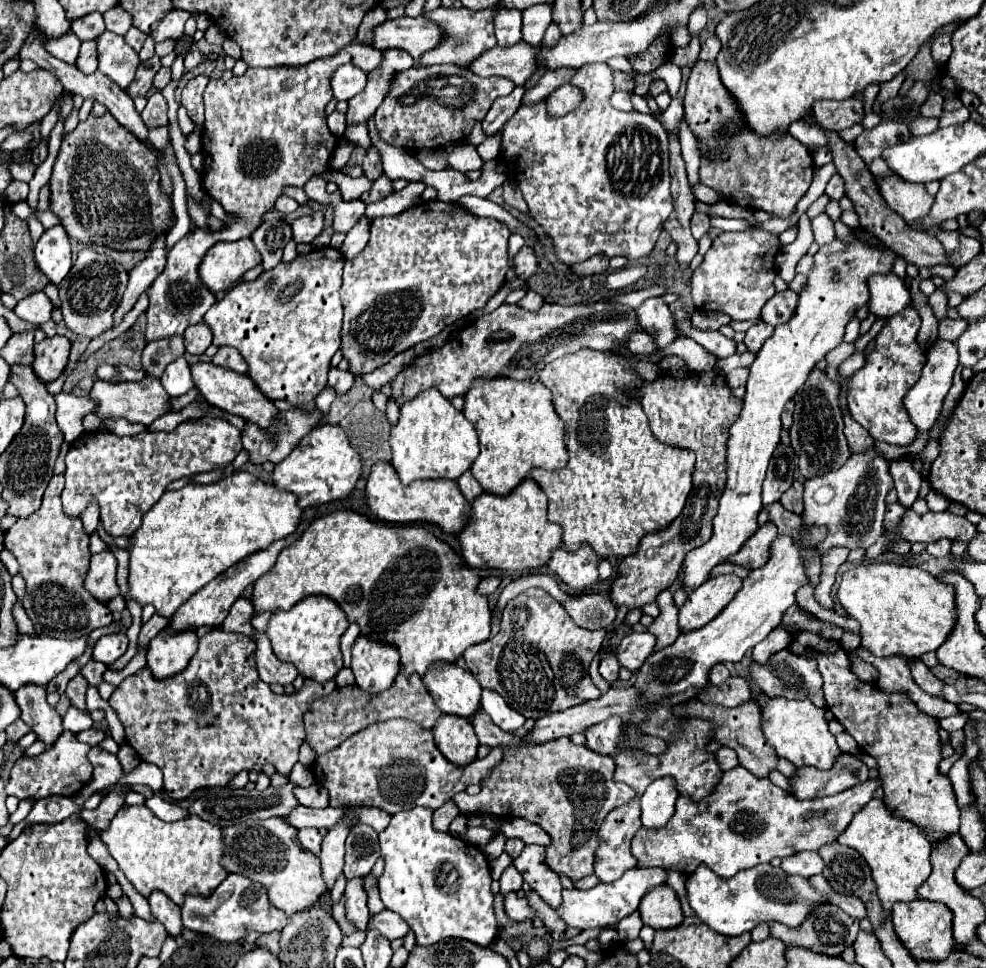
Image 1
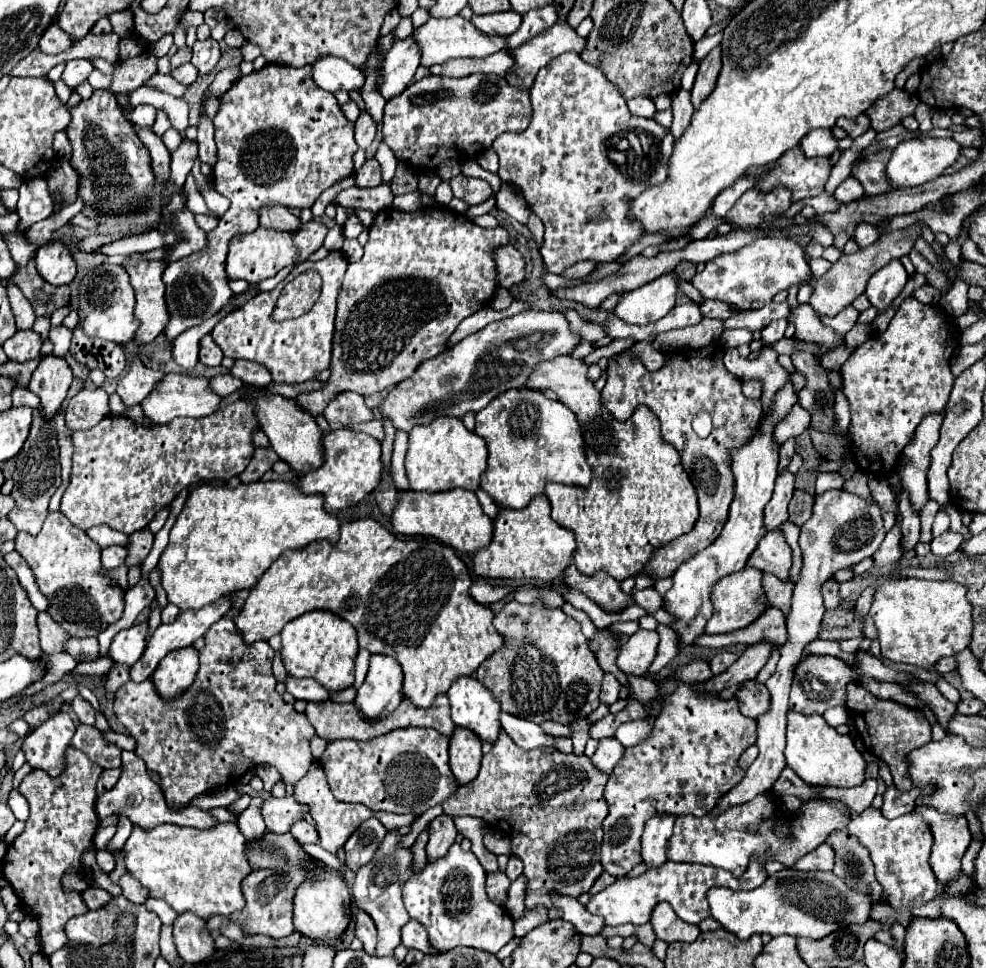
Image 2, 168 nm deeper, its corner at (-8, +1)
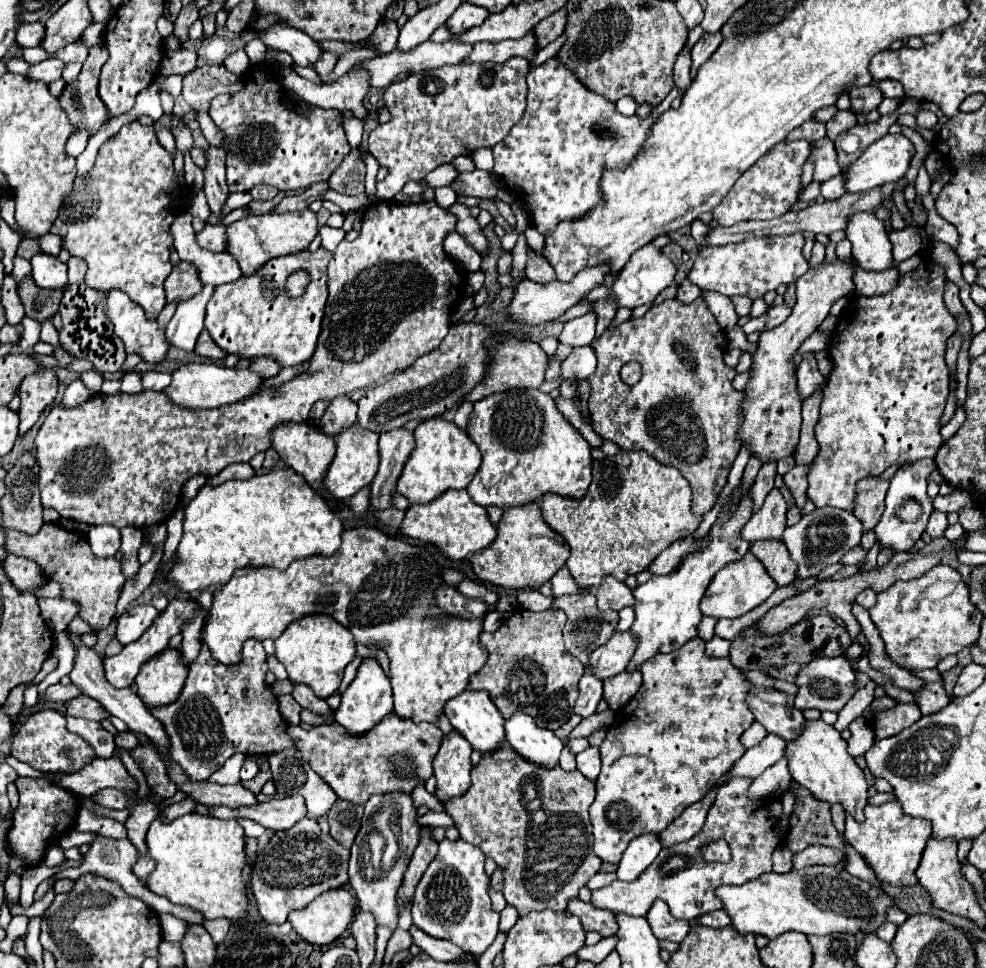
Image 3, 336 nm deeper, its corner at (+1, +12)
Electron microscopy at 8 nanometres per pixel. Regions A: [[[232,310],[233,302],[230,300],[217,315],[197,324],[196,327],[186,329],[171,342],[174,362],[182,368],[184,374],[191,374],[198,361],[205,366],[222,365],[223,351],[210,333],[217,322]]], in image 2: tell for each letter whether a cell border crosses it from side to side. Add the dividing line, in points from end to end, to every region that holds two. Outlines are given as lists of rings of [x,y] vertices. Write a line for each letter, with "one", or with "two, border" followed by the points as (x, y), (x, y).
A: two, border (209, 334), (205, 334), (198, 342), (198, 360)

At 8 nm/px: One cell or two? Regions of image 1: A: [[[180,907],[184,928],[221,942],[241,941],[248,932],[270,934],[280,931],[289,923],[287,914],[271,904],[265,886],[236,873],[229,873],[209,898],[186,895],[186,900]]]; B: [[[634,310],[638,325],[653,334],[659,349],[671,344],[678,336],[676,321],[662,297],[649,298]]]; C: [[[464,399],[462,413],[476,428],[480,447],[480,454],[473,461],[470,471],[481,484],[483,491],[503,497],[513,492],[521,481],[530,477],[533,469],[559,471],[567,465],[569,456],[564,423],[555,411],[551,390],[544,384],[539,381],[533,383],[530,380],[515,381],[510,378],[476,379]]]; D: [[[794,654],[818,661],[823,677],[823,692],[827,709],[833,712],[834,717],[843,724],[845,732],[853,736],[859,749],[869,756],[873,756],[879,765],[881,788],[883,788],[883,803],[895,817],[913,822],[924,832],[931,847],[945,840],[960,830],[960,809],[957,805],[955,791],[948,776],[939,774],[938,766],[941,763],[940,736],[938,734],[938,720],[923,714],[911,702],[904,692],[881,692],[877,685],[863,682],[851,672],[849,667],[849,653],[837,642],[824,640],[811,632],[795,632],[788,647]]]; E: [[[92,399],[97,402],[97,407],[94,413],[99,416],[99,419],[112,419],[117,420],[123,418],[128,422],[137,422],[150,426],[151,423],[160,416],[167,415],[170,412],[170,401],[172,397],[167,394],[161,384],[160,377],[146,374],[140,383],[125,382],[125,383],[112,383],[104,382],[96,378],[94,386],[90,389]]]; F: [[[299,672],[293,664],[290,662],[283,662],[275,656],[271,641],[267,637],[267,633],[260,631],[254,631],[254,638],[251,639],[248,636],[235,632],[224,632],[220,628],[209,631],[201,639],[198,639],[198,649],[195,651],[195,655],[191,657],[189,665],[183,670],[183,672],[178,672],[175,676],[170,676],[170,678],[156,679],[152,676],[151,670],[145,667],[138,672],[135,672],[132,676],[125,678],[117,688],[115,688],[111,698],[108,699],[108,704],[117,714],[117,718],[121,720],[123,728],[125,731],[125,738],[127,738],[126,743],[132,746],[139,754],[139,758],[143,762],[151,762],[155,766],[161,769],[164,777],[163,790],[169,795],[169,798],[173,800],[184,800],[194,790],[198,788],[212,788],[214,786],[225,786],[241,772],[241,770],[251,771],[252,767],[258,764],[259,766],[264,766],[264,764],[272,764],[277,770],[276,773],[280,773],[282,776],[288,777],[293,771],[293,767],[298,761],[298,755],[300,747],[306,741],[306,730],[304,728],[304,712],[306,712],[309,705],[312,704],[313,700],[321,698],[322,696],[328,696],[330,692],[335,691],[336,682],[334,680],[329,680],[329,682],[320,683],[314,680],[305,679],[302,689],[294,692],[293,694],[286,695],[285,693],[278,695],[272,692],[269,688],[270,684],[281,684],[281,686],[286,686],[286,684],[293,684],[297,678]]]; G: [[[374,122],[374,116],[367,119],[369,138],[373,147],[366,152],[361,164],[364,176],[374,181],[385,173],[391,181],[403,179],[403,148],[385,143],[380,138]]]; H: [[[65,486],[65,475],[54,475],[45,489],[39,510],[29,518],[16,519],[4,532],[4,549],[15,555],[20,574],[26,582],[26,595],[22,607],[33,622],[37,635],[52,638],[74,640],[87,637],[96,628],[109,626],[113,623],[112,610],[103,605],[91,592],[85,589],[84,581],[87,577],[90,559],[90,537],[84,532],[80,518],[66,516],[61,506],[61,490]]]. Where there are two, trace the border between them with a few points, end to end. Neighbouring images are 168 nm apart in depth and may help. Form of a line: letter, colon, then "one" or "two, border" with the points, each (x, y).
A: one
B: one
C: one
D: one
E: one
F: two, border (253, 638), (253, 643), (256, 646), (253, 658), (258, 677), (268, 685)
G: two, border (373, 147), (378, 151), (381, 169), (384, 172)
H: one

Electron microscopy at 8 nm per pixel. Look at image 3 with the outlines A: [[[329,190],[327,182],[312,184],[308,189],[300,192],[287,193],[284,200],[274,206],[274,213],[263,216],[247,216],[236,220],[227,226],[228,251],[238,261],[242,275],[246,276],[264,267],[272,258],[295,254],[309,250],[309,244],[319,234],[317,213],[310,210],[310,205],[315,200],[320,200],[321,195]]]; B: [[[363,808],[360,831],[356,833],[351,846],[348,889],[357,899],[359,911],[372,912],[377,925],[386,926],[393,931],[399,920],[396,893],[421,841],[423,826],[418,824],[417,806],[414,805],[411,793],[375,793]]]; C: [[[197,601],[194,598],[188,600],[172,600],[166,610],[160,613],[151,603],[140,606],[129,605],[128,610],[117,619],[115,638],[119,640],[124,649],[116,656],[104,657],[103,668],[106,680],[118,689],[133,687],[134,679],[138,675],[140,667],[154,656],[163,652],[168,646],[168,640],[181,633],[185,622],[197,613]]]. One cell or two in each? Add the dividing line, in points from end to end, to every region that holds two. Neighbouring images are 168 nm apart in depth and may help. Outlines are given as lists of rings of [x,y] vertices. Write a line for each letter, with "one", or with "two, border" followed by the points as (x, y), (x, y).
A: two, border (309, 207), (291, 211), (274, 213)
B: one
C: two, border (161, 613), (152, 625), (137, 639), (124, 646)

